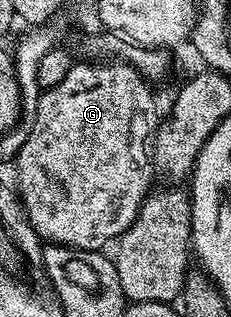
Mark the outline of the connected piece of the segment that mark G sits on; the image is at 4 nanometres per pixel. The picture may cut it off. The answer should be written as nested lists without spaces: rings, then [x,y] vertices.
[[[73,63],[70,74],[58,86],[40,93],[28,137],[16,155],[16,169],[24,216],[41,241],[82,250],[103,249],[103,244],[111,245],[132,225],[153,187],[150,145],[162,116],[156,113],[153,85],[132,64],[119,63]]]

